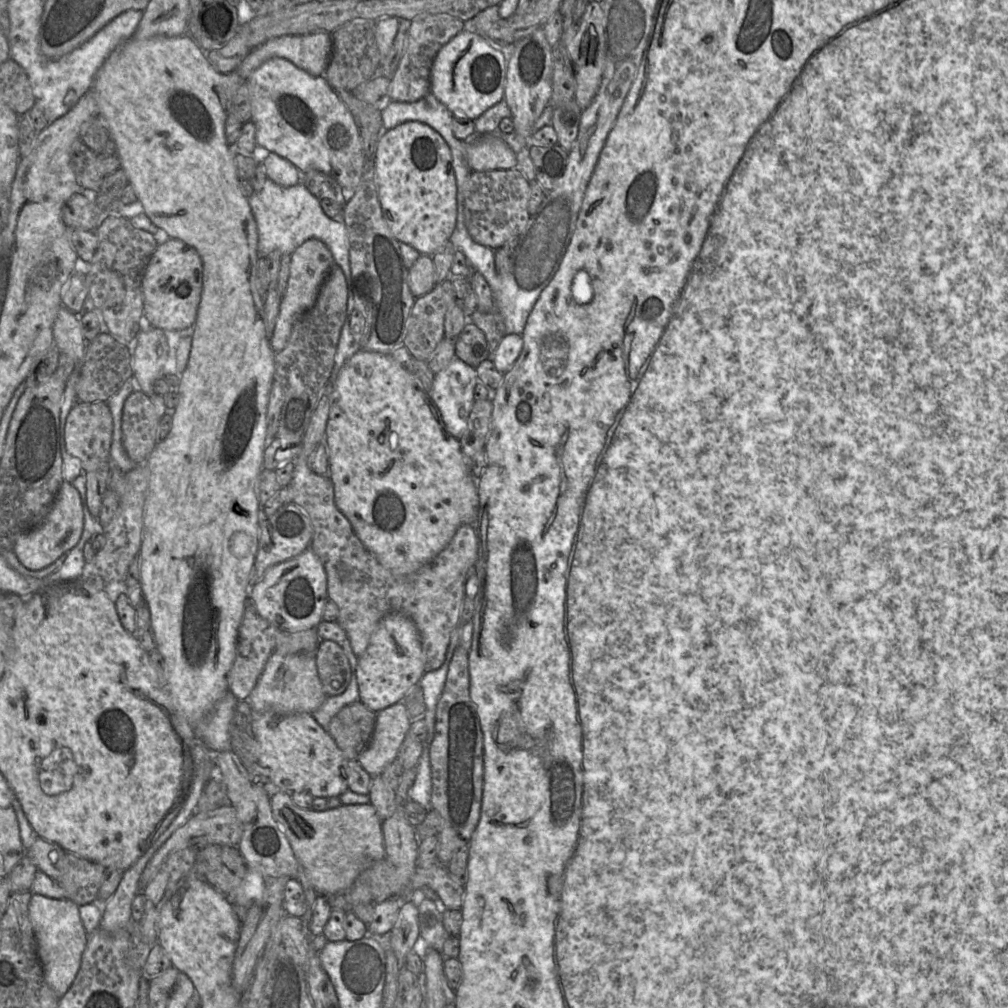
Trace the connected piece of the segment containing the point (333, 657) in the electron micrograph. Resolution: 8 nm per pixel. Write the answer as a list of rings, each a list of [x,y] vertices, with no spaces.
[[[322,640],[315,656],[318,675],[327,697],[342,694],[349,686],[351,668],[341,646],[335,641]]]

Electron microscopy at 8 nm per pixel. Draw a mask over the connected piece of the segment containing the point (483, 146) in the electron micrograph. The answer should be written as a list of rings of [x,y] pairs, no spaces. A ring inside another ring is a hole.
[[[481,135],[466,143],[465,159],[472,171],[513,169],[517,166],[517,154],[502,139]]]

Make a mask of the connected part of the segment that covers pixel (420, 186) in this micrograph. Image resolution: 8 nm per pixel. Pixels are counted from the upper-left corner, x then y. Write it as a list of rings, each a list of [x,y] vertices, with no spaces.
[[[418,121],[384,129],[378,139],[374,165],[378,199],[393,236],[423,255],[433,255],[444,248],[457,218],[456,179],[451,151],[444,138]]]

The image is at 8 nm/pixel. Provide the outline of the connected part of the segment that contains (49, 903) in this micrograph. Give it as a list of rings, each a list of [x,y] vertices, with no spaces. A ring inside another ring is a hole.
[[[32,893],[29,917],[38,946],[38,957],[48,985],[59,998],[71,987],[81,966],[87,944],[87,933],[79,914],[79,906],[70,899],[52,899]]]

